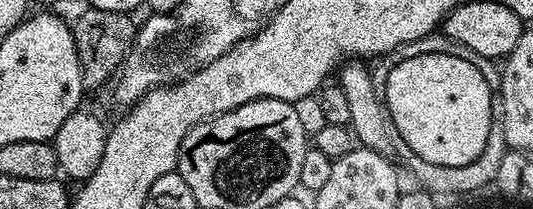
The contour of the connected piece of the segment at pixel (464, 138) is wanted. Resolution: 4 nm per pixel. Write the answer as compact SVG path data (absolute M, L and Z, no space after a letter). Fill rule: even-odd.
M422 52L400 61L386 76L384 103L390 123L396 126L407 148L416 150L424 162L436 166L468 166L472 158L480 158L496 122L495 93L488 90L488 82L484 82L480 70L462 56L453 56L450 52Z

